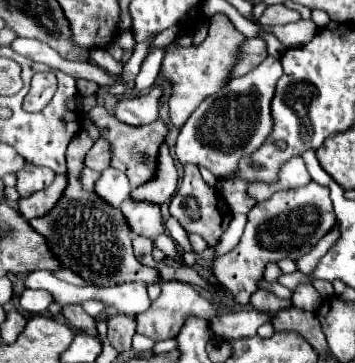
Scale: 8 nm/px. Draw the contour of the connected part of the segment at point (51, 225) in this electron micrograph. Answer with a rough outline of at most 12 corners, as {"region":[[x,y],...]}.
{"region":[[93,141],[67,149],[67,187],[29,225],[55,259],[111,287],[155,283],[121,209],[81,185]]}

